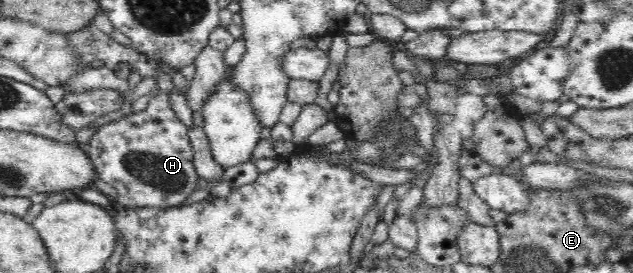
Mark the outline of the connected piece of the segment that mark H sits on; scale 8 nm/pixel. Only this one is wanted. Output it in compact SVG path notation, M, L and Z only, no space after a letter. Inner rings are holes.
M161 91L150 98L148 103L149 106L142 112L131 114L131 122L119 120L119 122L107 122L107 126L99 126L97 134L94 134L88 142L88 157L97 170L97 177L117 190L117 202L121 206L179 207L181 202L193 194L200 178L195 171L194 152L188 128L169 106L169 93Z

